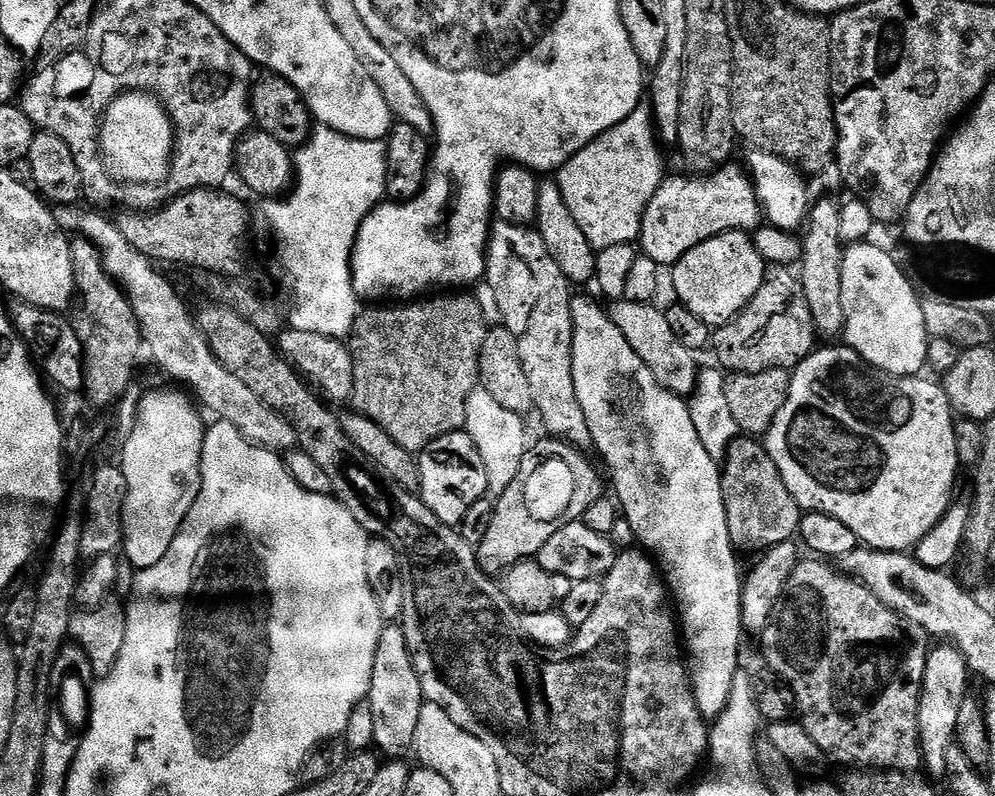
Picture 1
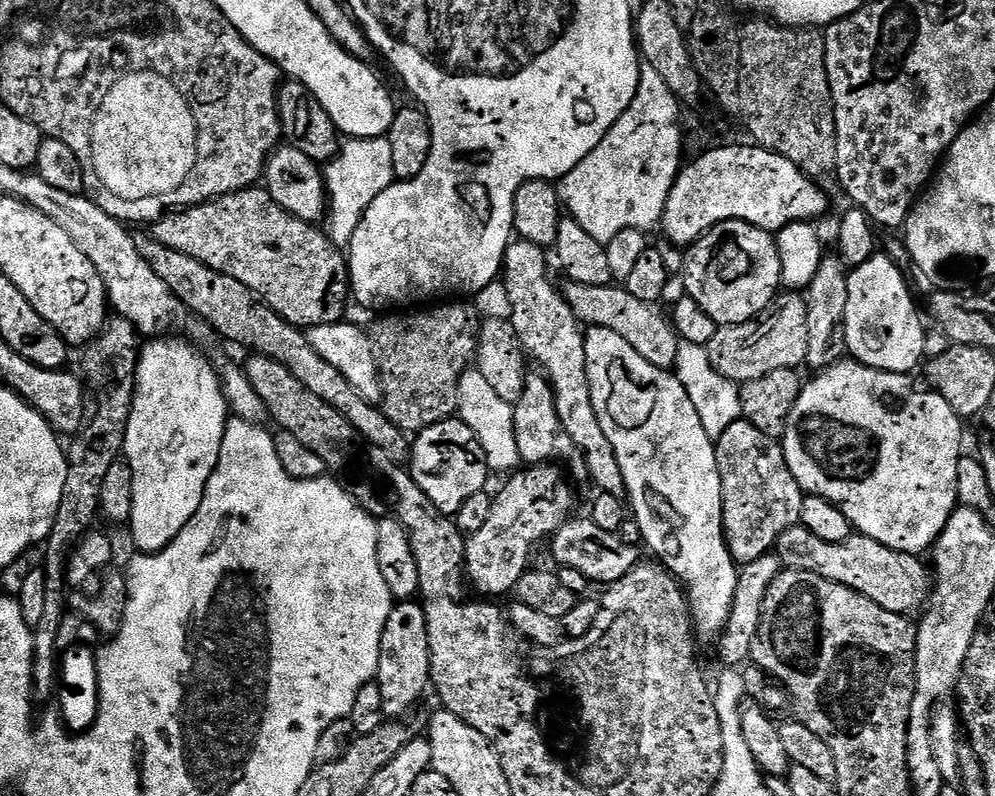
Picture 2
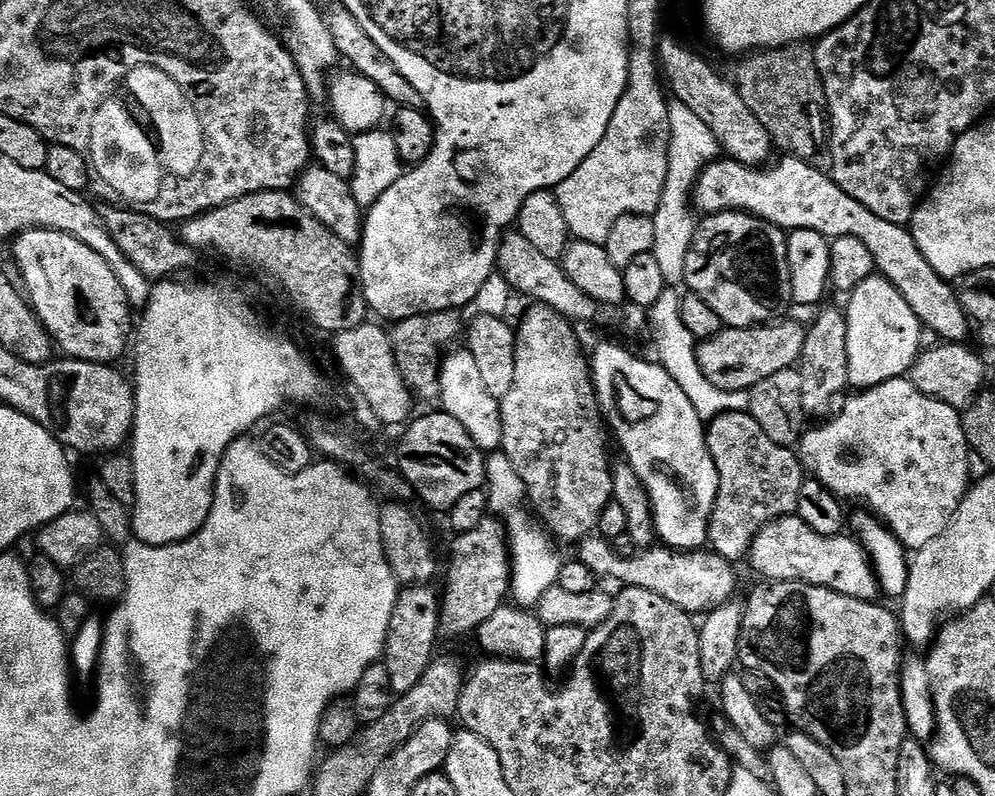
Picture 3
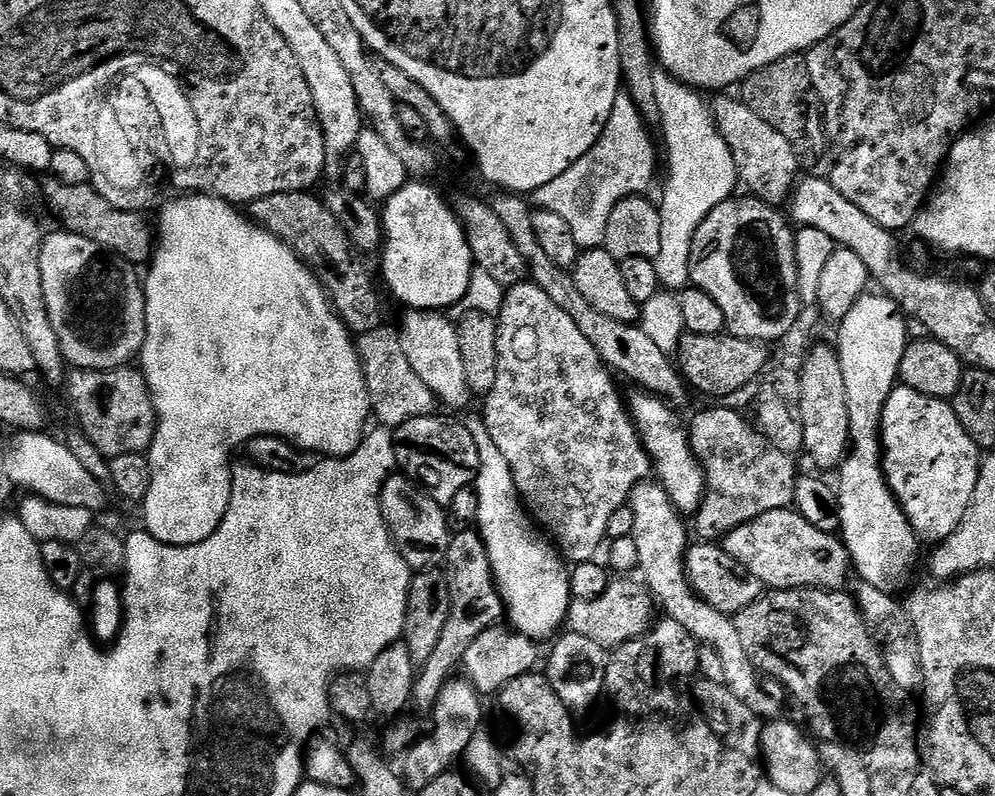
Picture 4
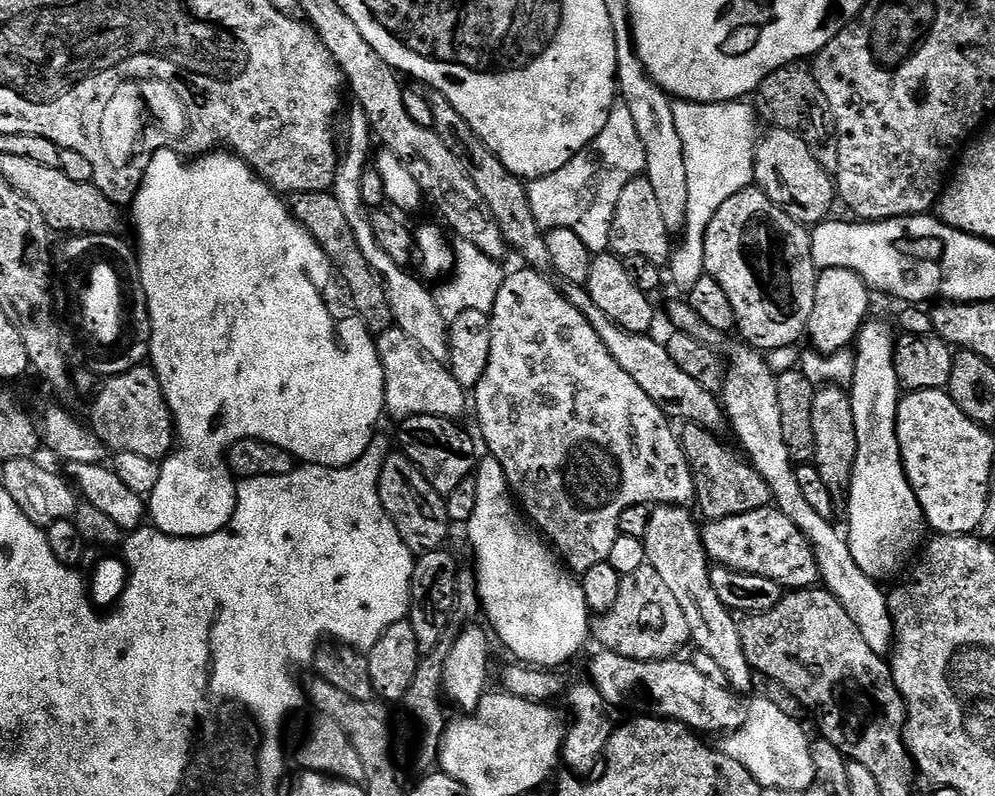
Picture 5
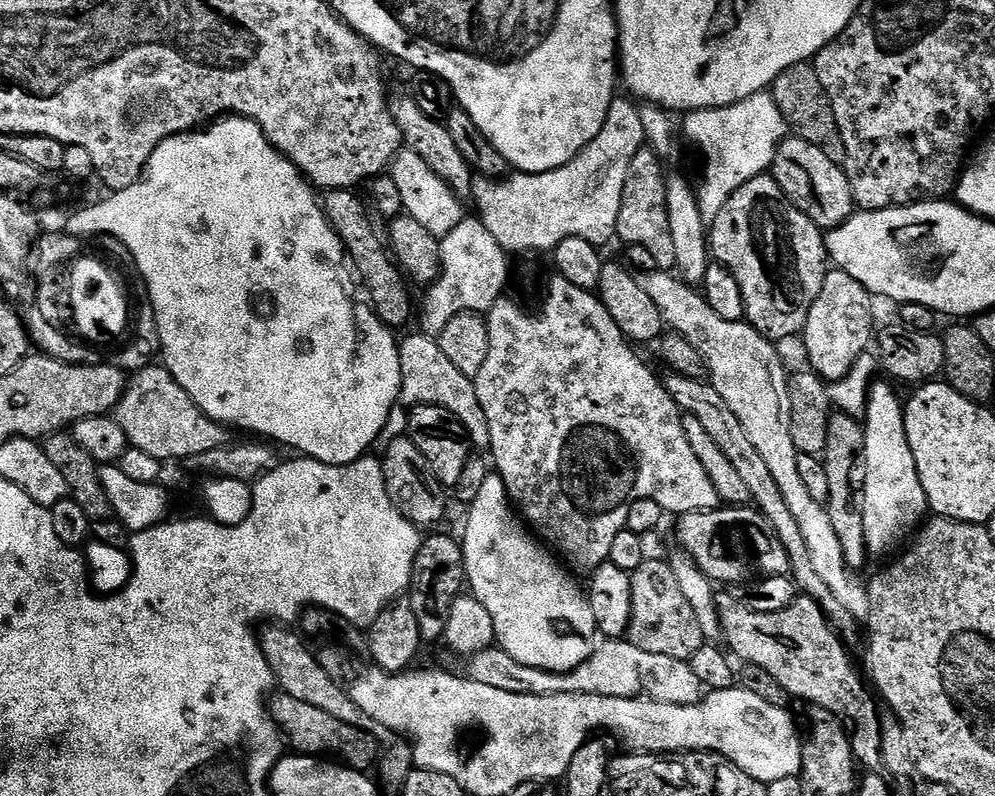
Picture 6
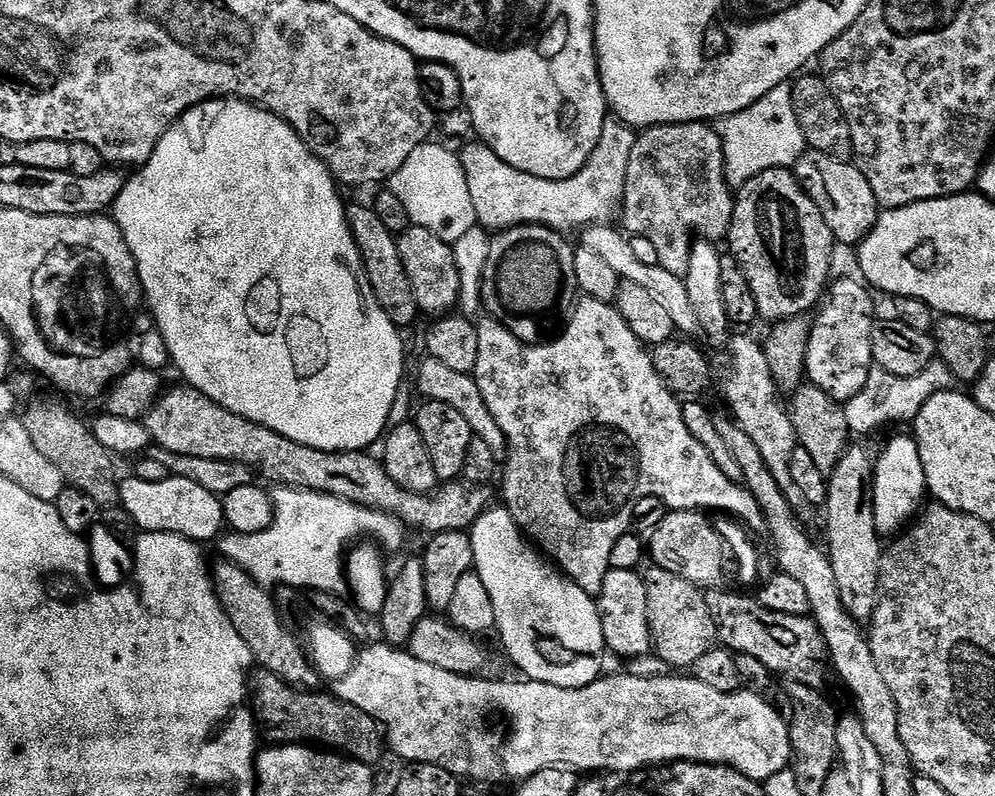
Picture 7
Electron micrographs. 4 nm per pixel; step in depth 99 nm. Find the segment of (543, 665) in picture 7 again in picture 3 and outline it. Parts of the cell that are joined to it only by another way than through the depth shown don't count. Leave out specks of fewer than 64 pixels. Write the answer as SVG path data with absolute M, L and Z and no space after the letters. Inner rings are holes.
M493 451L487 457L486 493L489 509L497 517L502 518L503 523L506 525L506 535L512 562L511 595L514 600L516 596L515 603L517 605L539 605L544 595L550 589L557 587L562 559L560 560L559 554L556 553L555 546L557 547L557 545L554 543L553 537L537 523L533 513L527 507L524 507L525 509L520 508L520 503L523 505L526 500L524 483L522 478L518 478L510 458L505 456L503 451Z

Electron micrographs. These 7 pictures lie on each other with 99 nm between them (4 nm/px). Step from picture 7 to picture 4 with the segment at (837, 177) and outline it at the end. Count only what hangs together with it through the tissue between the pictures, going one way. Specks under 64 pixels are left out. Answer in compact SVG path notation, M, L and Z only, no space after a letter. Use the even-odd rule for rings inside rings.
M720 94L715 101L711 101L710 107L712 116L716 120L718 130L726 138L726 142L732 151L732 163L736 170L739 183L744 184L749 193L753 197L759 198L769 206L780 206L780 203L787 201L791 197L798 181L801 179L802 169L801 157L796 155L796 147L785 138L778 130L774 130L774 126L770 126L770 122L762 122L762 118L758 118L758 114L754 114L754 110L750 110L750 106L746 106L743 99L737 98L736 100L732 94Z

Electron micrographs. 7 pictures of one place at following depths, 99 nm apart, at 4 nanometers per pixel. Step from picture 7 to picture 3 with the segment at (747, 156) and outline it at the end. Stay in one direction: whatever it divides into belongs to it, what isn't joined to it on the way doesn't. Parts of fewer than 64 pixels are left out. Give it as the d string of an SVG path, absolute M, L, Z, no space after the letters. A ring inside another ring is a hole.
M672 102L668 105L668 173L666 174L666 186L660 199L660 204L654 213L656 222L656 247L654 255L658 258L658 266L662 266L665 285L676 286L684 279L684 267L686 266L686 254L692 245L692 235L695 234L698 227L698 220L695 215L688 216L690 212L690 197L692 189L696 186L696 179L701 172L721 155L722 149L720 143L710 134L706 122L698 118L698 114L686 110L686 106Z

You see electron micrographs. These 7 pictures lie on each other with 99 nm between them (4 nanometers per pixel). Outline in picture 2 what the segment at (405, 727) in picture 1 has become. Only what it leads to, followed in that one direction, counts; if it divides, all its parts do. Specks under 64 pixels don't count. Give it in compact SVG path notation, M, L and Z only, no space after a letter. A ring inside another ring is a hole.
M409 598L397 603L386 618L386 626L380 635L380 653L374 677L375 687L380 687L380 708L385 717L400 718L420 700L424 691L429 691L430 646L428 645L428 627L423 603Z

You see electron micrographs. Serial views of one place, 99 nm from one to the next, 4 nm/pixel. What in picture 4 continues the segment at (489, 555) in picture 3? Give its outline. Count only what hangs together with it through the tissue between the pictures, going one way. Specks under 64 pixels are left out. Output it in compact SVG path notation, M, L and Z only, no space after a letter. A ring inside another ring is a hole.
M460 530L453 535L442 565L450 586L450 618L446 618L446 626L442 629L442 638L438 638L438 646L434 646L430 658L419 665L412 687L412 704L425 710L436 707L437 698L449 680L453 679L455 670L461 667L466 652L477 641L478 636L499 625L506 616L504 600L500 596L500 589L496 587L484 540L479 531L466 531L470 530Z

